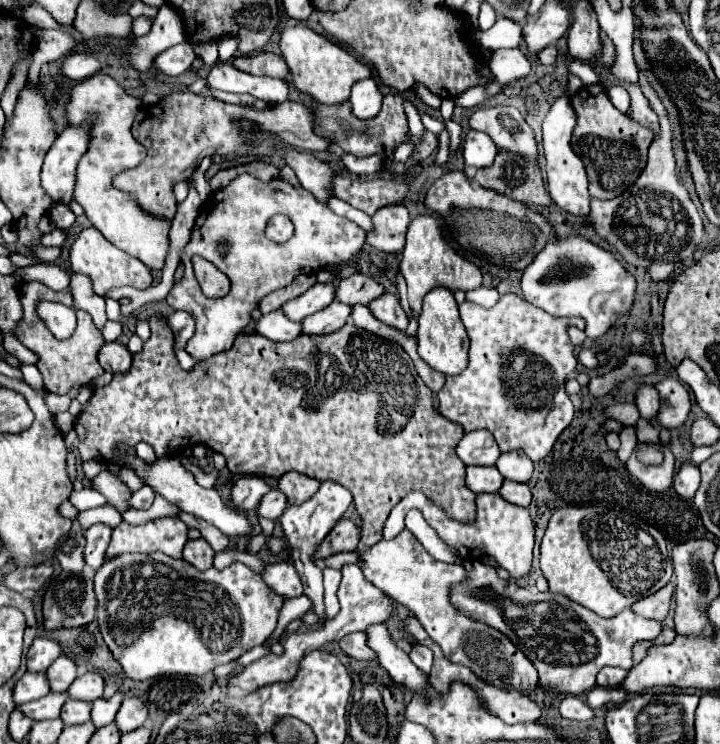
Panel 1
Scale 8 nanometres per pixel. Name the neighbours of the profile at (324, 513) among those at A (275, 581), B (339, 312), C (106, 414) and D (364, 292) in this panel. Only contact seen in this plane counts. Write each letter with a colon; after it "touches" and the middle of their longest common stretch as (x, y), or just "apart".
A: touches (297, 574)
B: apart
C: touches (341, 486)
D: apart

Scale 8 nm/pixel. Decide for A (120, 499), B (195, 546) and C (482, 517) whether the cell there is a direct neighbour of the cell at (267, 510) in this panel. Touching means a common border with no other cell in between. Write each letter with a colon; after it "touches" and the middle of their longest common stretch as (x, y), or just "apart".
A: apart
B: apart
C: apart

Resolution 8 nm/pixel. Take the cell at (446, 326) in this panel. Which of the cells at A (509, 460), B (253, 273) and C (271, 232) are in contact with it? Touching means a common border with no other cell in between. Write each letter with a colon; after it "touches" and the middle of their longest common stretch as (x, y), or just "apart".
A: apart
B: apart
C: apart

